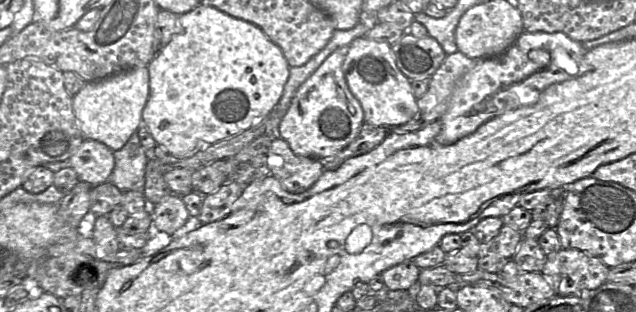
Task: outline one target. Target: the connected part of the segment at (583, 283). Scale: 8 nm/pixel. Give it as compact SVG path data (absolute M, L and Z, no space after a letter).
M561 249L546 257L541 274L556 296L578 296L607 282L609 272L601 260L576 249Z

